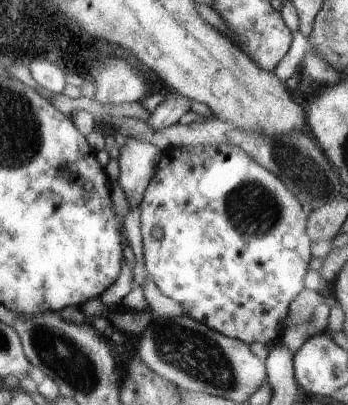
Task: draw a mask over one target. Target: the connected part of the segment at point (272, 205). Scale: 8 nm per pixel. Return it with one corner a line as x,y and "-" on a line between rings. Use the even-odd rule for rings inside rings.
230,144
167,149
162,151
154,179
146,187
141,201
139,207
141,209
144,265
163,295
170,297
173,301
178,301
182,305
184,313
195,321
201,322
222,335
243,341
245,345
251,346
255,342
266,344
279,338
283,329
282,322
288,316
291,301
304,289
303,280
309,271
309,262
313,257
313,242
306,233
308,215
304,213
299,199
293,196
293,193
285,187
285,183
280,181
279,177
261,167
243,149
-
157,227
163,229
164,236
159,239
153,236
153,229
157,229

